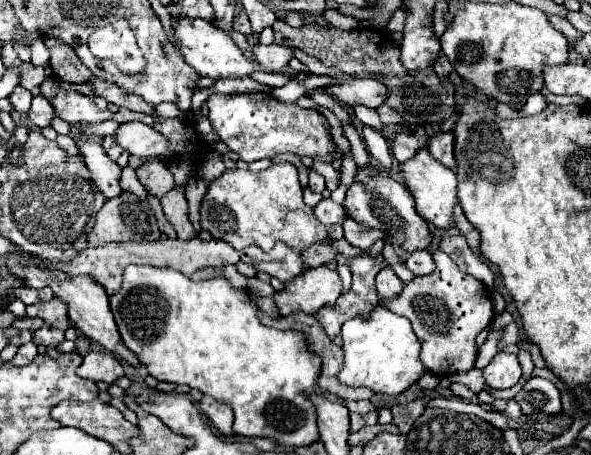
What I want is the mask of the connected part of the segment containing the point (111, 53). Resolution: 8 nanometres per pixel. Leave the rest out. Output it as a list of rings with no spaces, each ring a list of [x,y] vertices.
[[[115,22],[95,30],[89,36],[89,48],[95,56],[115,62],[125,74],[139,74],[145,68],[145,58],[127,22]]]

